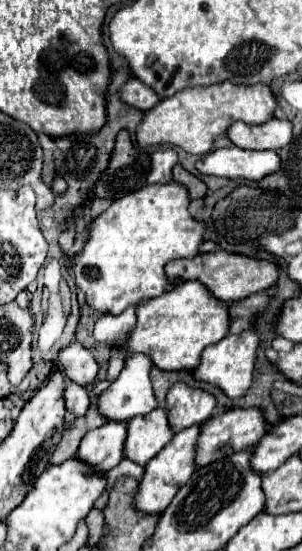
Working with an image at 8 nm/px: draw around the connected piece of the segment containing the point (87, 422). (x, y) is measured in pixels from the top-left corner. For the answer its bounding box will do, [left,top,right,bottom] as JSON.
[50,404,108,464]

